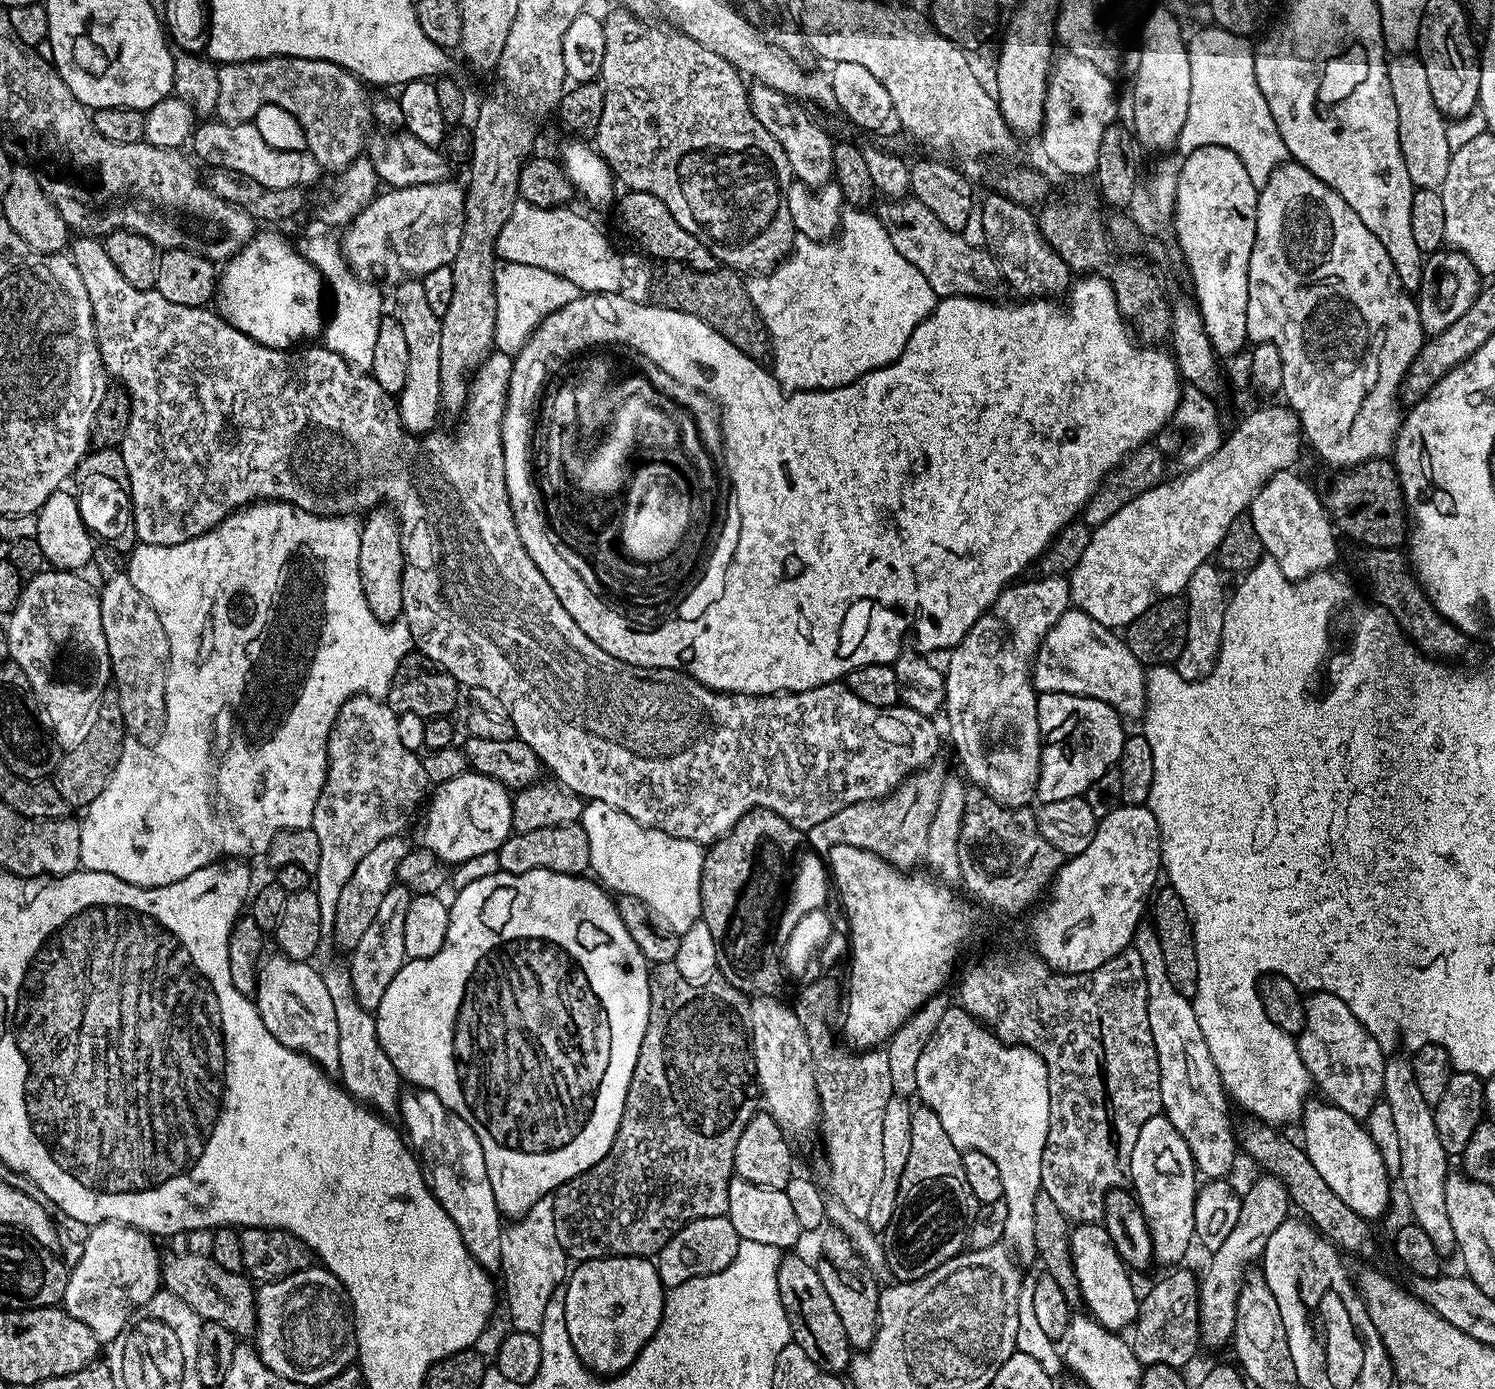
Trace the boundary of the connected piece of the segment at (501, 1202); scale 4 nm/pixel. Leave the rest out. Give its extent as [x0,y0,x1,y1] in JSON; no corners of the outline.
[374,870,650,1218]

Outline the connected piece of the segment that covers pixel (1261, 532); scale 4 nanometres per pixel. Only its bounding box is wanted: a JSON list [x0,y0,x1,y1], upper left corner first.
[1250,470,1337,572]

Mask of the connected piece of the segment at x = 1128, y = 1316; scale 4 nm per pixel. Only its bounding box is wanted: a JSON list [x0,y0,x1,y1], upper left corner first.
[1069,1223,1139,1332]

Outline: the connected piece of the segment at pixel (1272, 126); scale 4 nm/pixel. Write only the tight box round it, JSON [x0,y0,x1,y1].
[1175,26,1289,190]

